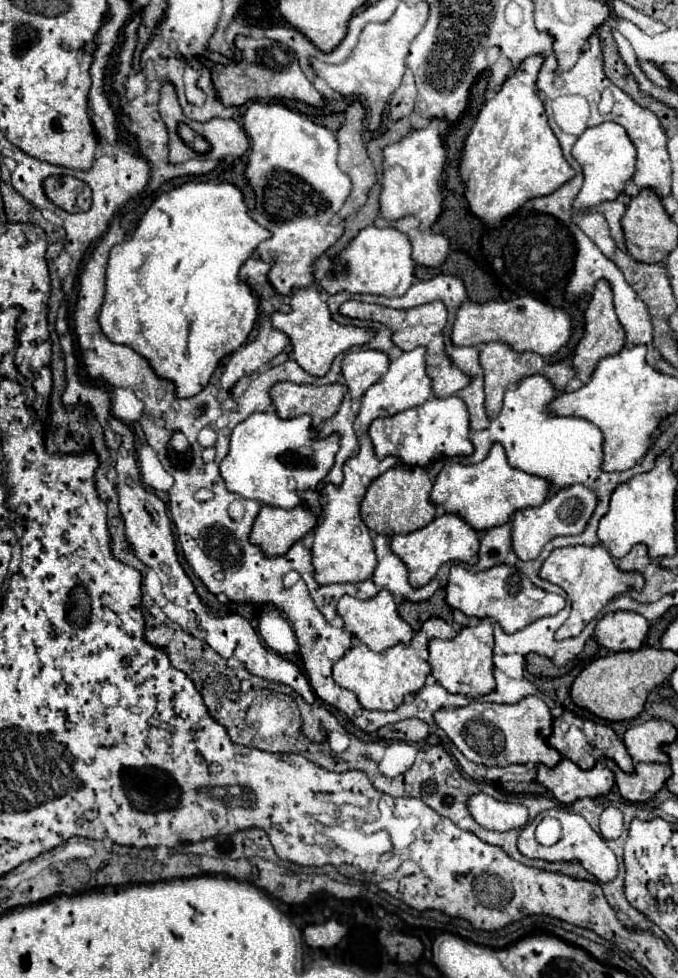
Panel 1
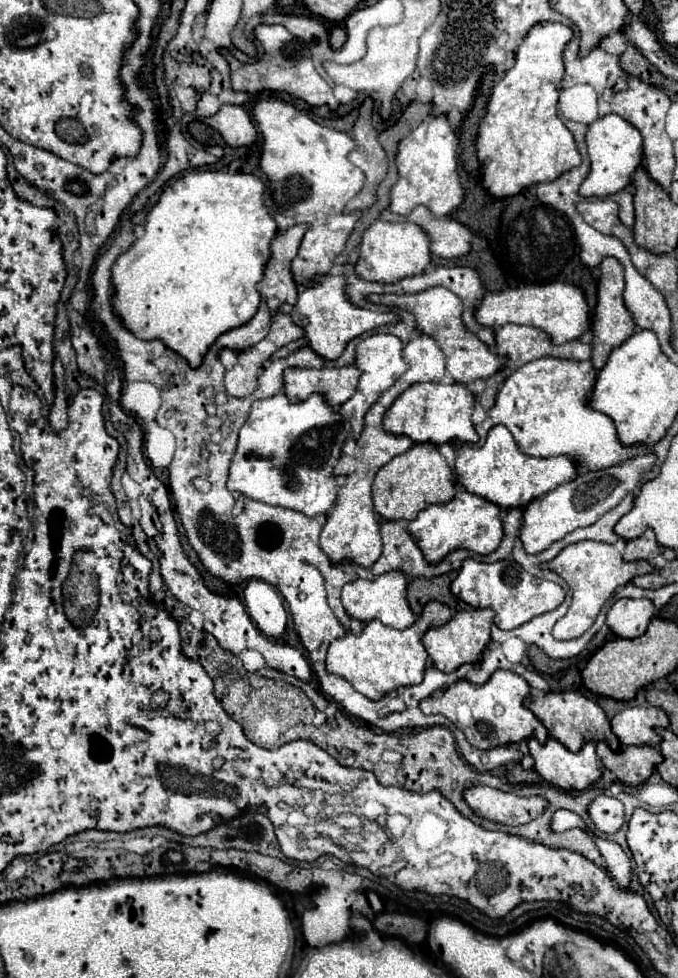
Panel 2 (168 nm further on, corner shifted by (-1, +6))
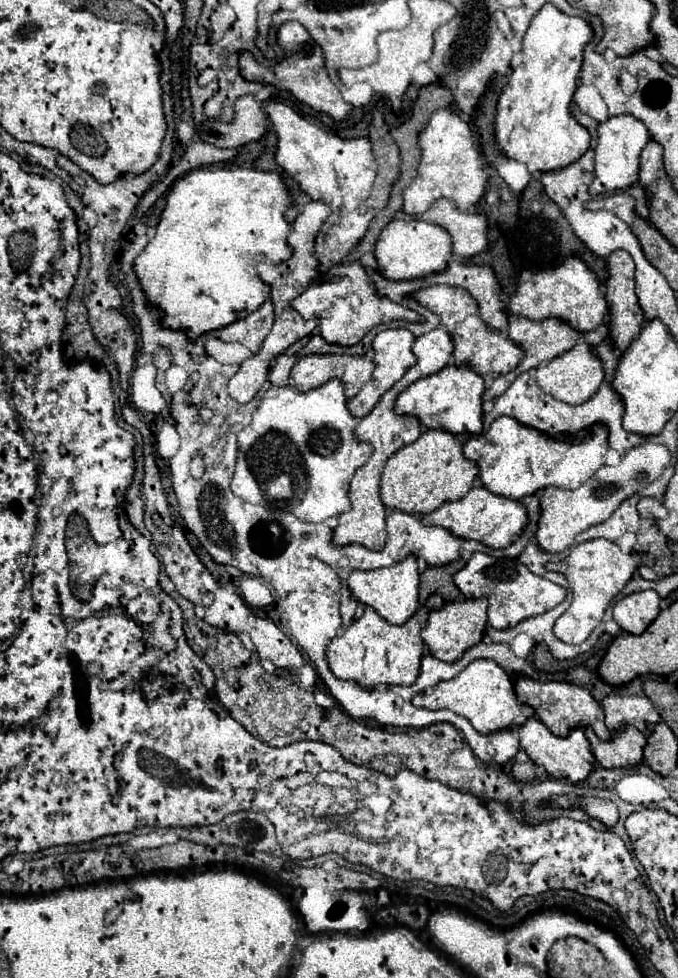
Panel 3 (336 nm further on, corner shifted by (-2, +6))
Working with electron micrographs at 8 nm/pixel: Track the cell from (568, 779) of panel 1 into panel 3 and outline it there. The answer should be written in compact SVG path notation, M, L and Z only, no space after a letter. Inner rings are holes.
M531 717L521 725L519 735L521 735L521 747L531 757L531 761L535 765L543 765L547 769L547 773L557 777L557 779L567 779L571 783L581 783L595 769L595 755L591 753L589 739L585 737L585 731L581 727L571 729L567 737L557 737L539 719Z

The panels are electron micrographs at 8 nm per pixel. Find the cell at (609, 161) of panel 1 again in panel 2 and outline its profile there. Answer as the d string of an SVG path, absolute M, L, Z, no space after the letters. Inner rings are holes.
M606 115L594 121L588 127L586 133L586 143L588 143L588 155L590 155L590 173L580 185L580 195L582 197L608 197L612 193L622 191L630 179L636 167L642 161L642 135L640 131L630 125L626 119L620 115Z

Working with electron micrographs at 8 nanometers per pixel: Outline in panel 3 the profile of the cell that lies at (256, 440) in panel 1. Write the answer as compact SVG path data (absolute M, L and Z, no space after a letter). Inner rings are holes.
M331 379L307 393L299 393L293 387L271 387L263 393L257 411L253 413L253 421L239 433L237 469L231 481L231 491L249 503L263 505L271 511L287 511L311 523L321 523L349 511L349 483L355 471L363 467L373 453L371 445L353 439L355 425L357 419L347 411L347 399L339 379Z

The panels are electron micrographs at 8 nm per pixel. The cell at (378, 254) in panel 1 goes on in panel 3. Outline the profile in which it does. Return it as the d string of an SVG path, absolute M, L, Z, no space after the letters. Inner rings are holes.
M419 219L391 221L379 233L379 239L375 243L375 259L379 265L379 273L387 279L405 281L425 277L429 273L445 269L447 261L451 259L451 237L443 227Z

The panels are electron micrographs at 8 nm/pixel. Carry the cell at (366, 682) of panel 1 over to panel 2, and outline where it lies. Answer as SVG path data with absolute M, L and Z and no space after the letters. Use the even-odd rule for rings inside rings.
M430 601L424 607L420 619L404 631L386 627L374 619L374 621L366 623L358 635L346 633L344 637L334 639L330 643L328 655L326 655L326 669L328 669L328 673L344 677L348 683L352 683L352 687L356 691L360 691L364 697L374 699L374 701L398 687L418 685L424 677L426 659L428 659L420 637L424 637L424 633L432 625L442 625L450 617L452 617L452 613L446 605L442 605L438 601Z

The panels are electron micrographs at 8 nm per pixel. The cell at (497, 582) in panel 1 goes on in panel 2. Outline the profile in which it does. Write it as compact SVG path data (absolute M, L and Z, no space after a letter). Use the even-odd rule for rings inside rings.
M466 559L458 577L452 581L452 593L470 607L492 607L496 611L494 623L506 631L520 627L532 617L556 609L566 595L560 585L526 573L512 559L496 561L496 563L480 563L474 559Z

